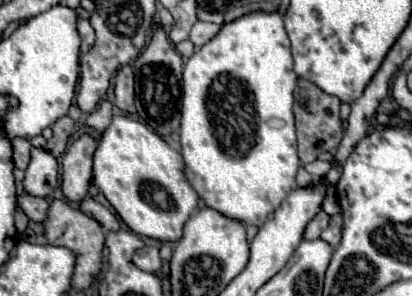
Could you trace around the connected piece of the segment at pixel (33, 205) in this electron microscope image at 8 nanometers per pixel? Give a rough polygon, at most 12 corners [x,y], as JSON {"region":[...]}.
{"region":[[23,195],[19,199],[25,215],[35,223],[45,223],[47,199]]}

